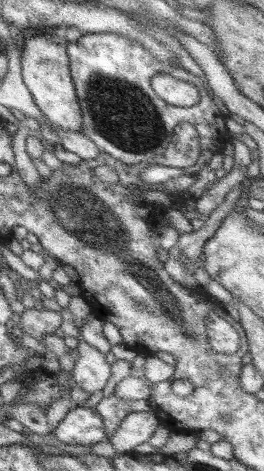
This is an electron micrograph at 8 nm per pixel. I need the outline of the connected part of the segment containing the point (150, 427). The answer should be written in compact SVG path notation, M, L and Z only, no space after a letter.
M154 411L131 412L109 438L118 454L129 453L138 444L148 442L160 424Z

